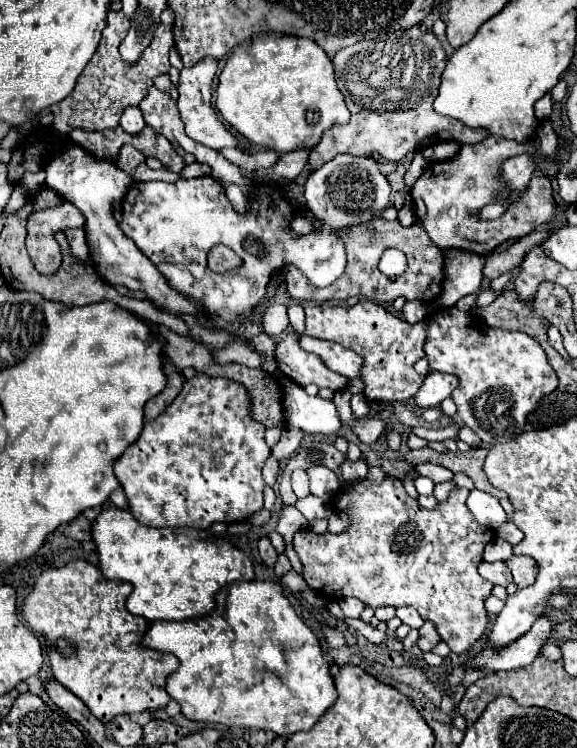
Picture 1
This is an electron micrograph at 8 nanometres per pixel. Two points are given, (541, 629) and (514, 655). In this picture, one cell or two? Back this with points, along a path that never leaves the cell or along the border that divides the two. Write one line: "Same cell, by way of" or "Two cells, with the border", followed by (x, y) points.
Same cell, by way of (528, 646)

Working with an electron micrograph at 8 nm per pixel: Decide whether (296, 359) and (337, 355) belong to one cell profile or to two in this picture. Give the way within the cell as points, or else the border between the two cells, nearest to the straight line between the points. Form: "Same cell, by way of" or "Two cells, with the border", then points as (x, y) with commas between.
Two cells, with the border (299, 335), (299, 347), (302, 350), (316, 354), (330, 370), (345, 376), (347, 379)

